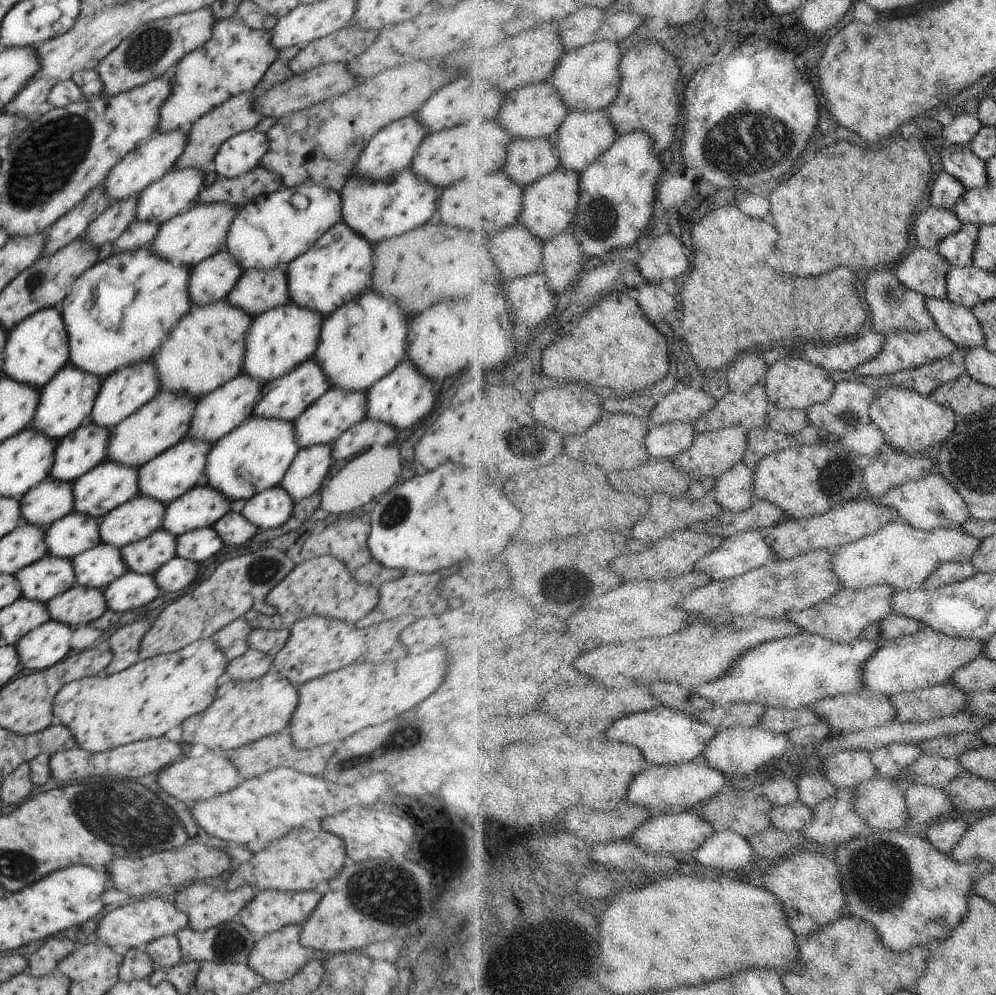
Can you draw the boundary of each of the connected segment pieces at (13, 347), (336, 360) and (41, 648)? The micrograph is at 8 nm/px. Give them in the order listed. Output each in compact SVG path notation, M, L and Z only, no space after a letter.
M56 307L38 310L15 324L8 332L5 344L3 376L36 388L48 384L69 362L69 340L63 315Z
M364 292L356 300L336 308L321 324L314 360L322 367L332 386L345 391L364 391L392 372L407 358L408 320L394 300Z
M50 619L20 637L16 644L20 669L43 671L62 660L70 652L73 629Z

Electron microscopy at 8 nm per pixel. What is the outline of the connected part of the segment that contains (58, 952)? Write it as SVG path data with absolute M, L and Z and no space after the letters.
M52 936L44 941L44 944L30 954L28 968L30 974L36 977L42 977L55 972L57 965L66 959L72 952L78 948L78 945L62 936Z

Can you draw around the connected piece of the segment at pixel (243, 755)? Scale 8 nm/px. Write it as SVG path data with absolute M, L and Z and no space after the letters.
M288 732L269 734L257 741L242 745L226 754L235 764L242 779L251 779L278 766L292 766L298 758Z

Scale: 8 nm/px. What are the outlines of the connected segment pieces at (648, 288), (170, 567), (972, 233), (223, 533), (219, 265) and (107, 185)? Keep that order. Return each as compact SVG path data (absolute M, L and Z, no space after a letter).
M650 282L639 290L638 301L656 324L662 320L668 321L678 307L676 296L664 290L661 285Z
M176 556L160 567L155 572L154 578L162 593L176 594L194 582L199 565L194 561Z
M963 223L956 234L947 236L938 250L952 265L966 268L974 264L975 248L978 246L980 225Z
M235 511L225 514L213 527L225 546L242 546L260 531L242 513Z
M222 249L190 269L189 295L194 305L202 306L226 299L243 273L240 263Z
M182 129L170 132L156 130L138 147L131 150L112 171L104 182L104 188L111 202L127 199L140 194L149 184L156 182L164 173L172 169L187 145L187 134Z

